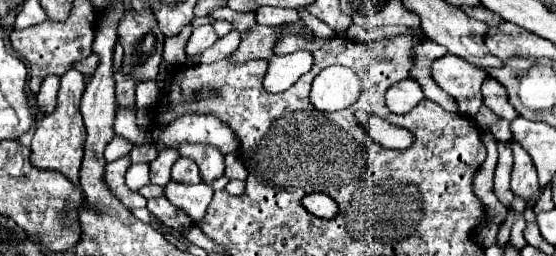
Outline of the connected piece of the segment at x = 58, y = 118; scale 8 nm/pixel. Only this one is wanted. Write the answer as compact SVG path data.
M71 69L65 75L61 75L61 89L59 89L59 97L57 97L57 109L55 109L55 113L45 115L39 121L39 125L35 129L35 135L33 135L31 157L29 157L33 167L59 171L75 185L79 185L79 167L81 167L83 143L85 143L85 127L83 127L83 119L79 115L79 99L83 95L83 87L85 87L85 79L79 71Z

